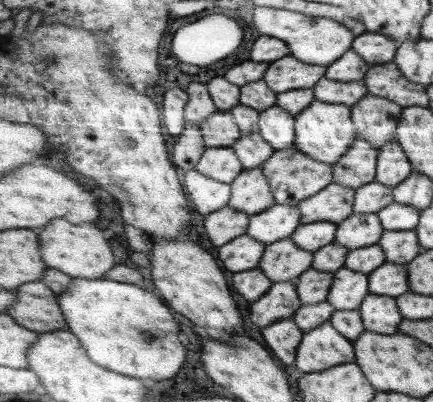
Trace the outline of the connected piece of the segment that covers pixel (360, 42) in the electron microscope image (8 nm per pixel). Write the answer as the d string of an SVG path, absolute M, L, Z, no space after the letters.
M366 32L366 34L354 38L352 50L354 50L358 56L362 56L362 60L364 60L368 66L373 66L393 62L399 45L400 44L390 38L390 36Z

